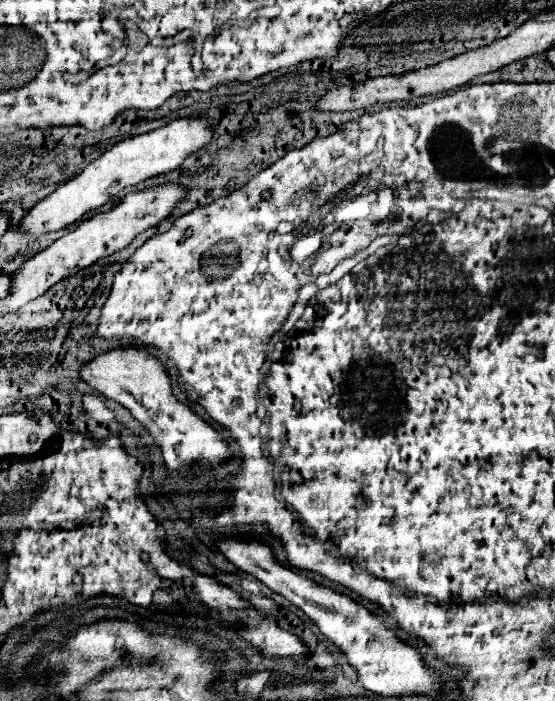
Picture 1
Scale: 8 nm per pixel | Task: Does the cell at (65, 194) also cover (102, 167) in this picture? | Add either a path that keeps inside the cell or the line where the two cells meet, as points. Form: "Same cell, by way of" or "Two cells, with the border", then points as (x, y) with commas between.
Same cell, by way of (88, 190)

